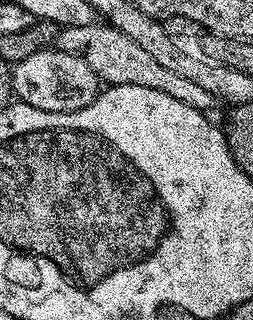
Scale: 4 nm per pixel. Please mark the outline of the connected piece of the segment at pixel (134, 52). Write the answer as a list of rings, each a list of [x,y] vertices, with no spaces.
[[[94,22],[87,26],[62,27],[58,32],[61,33],[55,40],[57,49],[67,54],[83,57],[87,66],[91,66],[91,70],[95,70],[98,81],[104,82],[106,85],[147,86],[147,90],[159,90],[204,113],[208,113],[209,107],[215,104],[215,98],[211,93],[203,90],[196,82],[191,82],[187,78],[179,78],[179,74],[167,70],[167,66],[155,62],[155,58],[151,58],[151,54],[147,54],[147,50],[142,50],[136,42],[131,42],[131,38],[127,38],[127,34],[119,34],[119,30],[115,30],[110,24]]]

